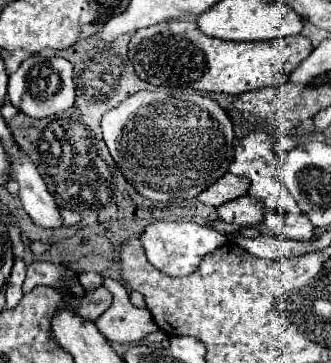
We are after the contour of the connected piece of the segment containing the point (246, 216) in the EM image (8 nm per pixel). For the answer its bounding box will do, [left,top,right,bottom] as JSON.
[217,195,263,227]

